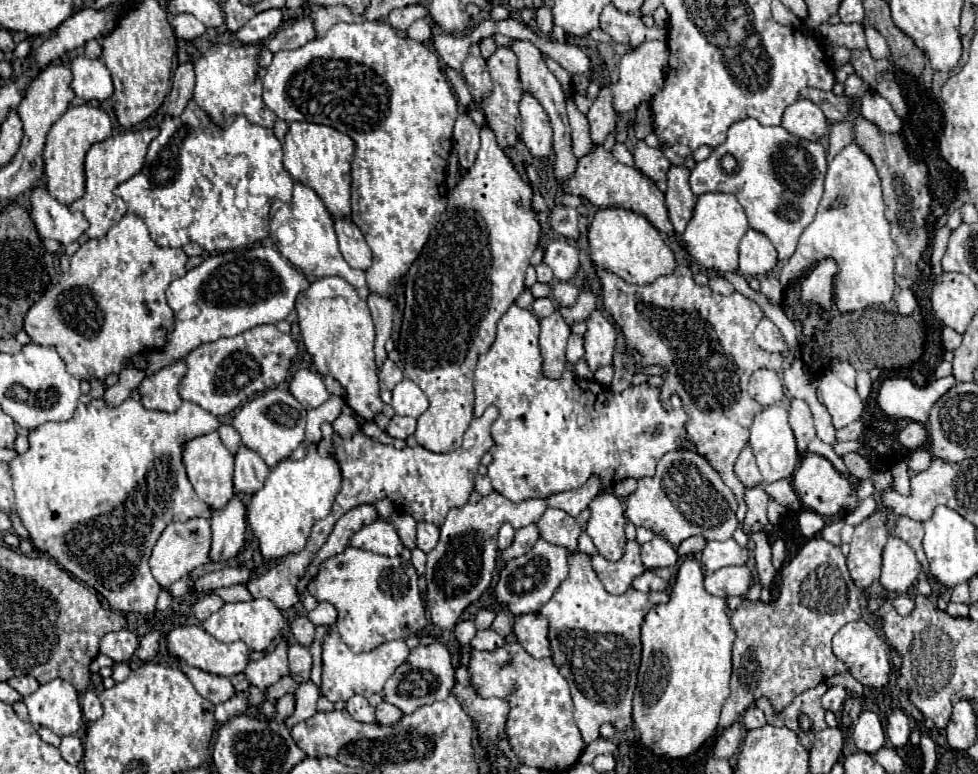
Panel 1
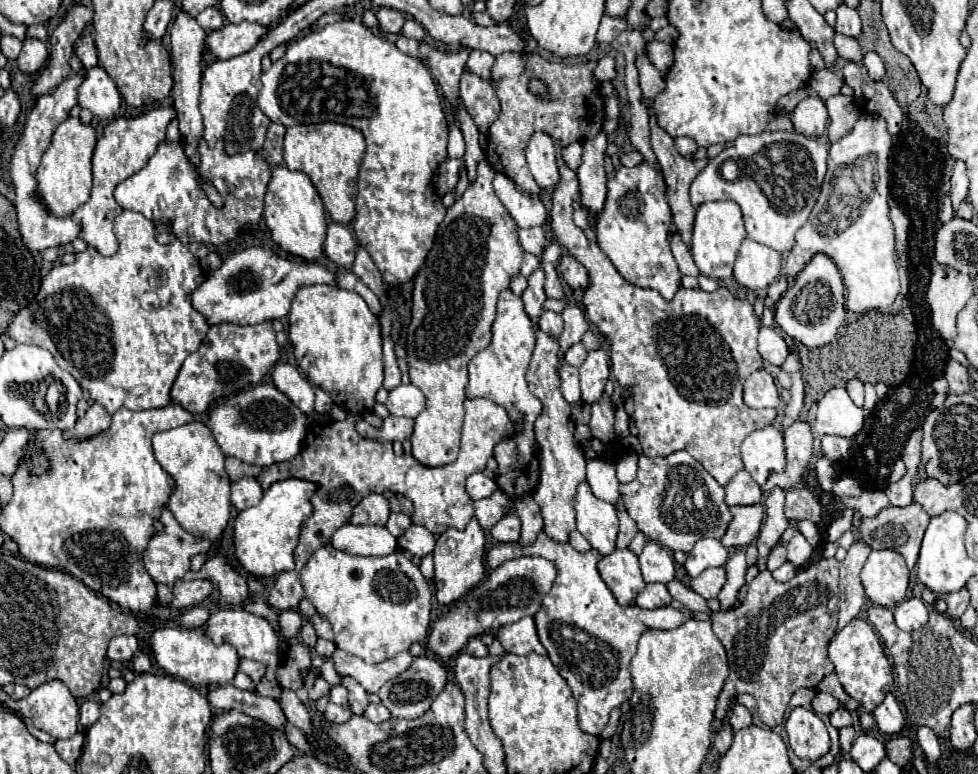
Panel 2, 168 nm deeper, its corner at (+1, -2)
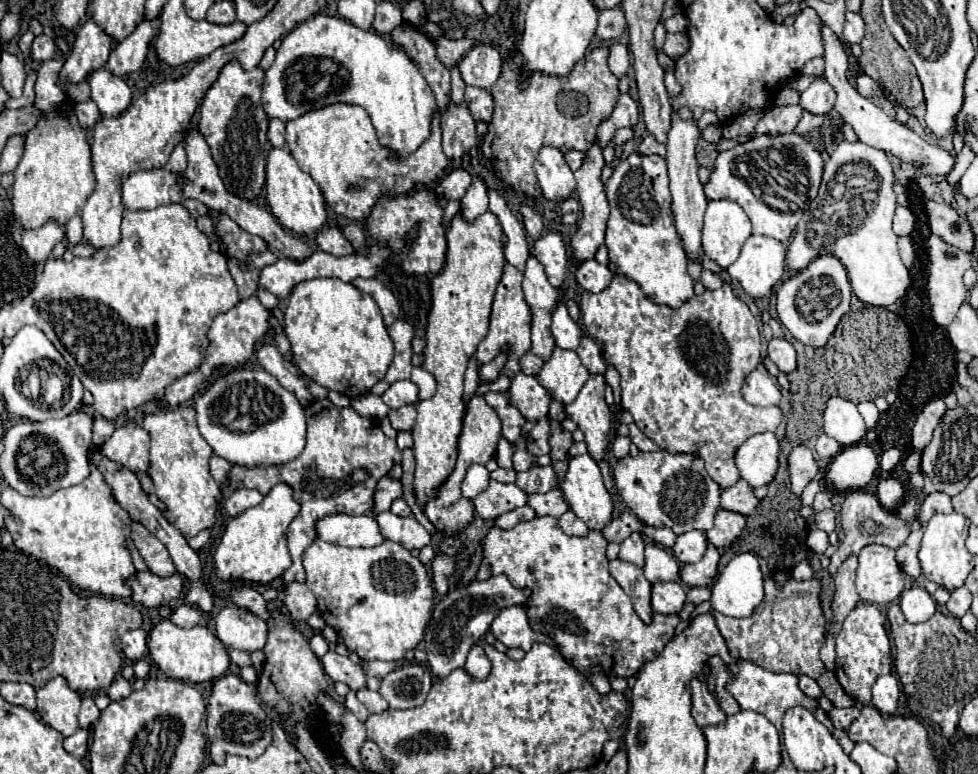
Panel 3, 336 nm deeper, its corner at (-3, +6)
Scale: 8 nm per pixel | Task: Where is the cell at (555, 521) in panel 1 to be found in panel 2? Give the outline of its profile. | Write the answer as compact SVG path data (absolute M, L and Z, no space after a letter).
M537 330L537 346L535 346L531 364L525 374L531 394L535 398L539 398L543 404L543 412L533 424L535 442L539 446L539 464L541 464L539 486L533 492L533 498L541 506L541 514L545 518L545 534L549 534L549 538L553 538L557 542L567 542L569 534L575 530L573 494L577 490L577 482L581 482L581 478L585 478L585 458L573 438L575 426L569 420L571 406L565 402L565 398L561 398L561 392L559 392L561 380L557 378L557 362L559 362L557 340L549 338L545 332Z

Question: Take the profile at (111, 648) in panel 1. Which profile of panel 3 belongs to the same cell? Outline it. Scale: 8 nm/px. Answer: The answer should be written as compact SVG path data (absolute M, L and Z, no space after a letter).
M129 630L121 636L121 650L129 660L139 660L145 656L147 648L147 632L145 630Z

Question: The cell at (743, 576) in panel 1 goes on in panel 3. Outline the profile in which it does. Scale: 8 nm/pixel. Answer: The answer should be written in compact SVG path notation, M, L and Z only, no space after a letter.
M709 546L699 562L685 564L681 568L681 580L691 588L693 586L711 588L717 576L717 564L719 564L719 550L715 546Z

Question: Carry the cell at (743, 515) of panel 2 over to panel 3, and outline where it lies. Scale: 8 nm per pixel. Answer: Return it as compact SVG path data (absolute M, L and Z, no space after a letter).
M719 510L715 516L715 526L705 532L709 544L723 548L737 540L747 526L747 518L743 514L733 514L731 510Z

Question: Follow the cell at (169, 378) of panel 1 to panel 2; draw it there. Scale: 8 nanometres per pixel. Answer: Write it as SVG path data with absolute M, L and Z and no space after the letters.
M123 210L115 218L115 234L119 240L115 256L105 258L97 250L87 248L75 256L77 260L73 264L51 268L41 282L35 302L15 314L5 334L15 342L33 342L49 350L57 364L67 370L107 414L119 408L163 408L171 402L169 390L183 360L199 348L209 330L205 316L199 314L189 300L191 292L205 280L205 272L181 240L175 238L167 244L159 244L157 222L139 212Z

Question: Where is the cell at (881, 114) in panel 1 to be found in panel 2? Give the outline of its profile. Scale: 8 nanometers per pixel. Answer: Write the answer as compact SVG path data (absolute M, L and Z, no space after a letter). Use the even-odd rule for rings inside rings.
M861 114L859 120L857 120L857 124L855 124L855 128L853 128L853 132L847 134L845 138L841 138L839 142L831 144L831 148L829 148L829 168L827 168L825 182L823 182L823 186L821 186L821 194L819 194L819 198L817 198L817 204L815 204L815 208L813 208L813 212L811 212L807 224L805 224L803 228L797 230L797 242L795 242L795 246L791 248L791 252L789 252L789 256L787 256L787 262L785 262L785 266L783 266L783 274L785 274L785 276L797 276L797 274L805 268L805 264L807 264L817 252L827 254L827 256L835 262L835 266L839 268L839 272L843 274L843 284L845 284L845 306L847 306L849 310L853 310L853 312L889 308L889 306L893 304L893 300L897 298L897 294L899 294L899 272L897 272L897 266L895 266L895 234L893 234L893 222L889 220L889 204L887 204L887 200L889 200L889 166L887 166L889 150L891 150L891 136L889 136L889 132L885 130L885 122L881 122L881 118L873 118L871 114ZM859 158L869 158L871 164L865 166L865 170L863 170L863 168L855 168L853 174L845 172L845 176L841 176L841 172L837 172L837 170L843 168L843 166L855 164L855 160L859 160Z

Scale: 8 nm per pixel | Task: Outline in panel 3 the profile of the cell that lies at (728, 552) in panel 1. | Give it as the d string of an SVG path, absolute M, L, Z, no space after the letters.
M691 530L691 532L677 536L677 542L673 546L673 554L677 560L681 560L685 564L693 564L703 558L707 548L709 548L709 542L705 538L705 532Z

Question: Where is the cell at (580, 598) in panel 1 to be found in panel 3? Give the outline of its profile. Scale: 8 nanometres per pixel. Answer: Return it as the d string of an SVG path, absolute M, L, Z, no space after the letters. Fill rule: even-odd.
M541 516L533 518L529 522L519 522L511 530L501 530L501 528L491 528L489 534L485 536L485 552L483 560L477 572L479 580L485 580L487 576L493 574L507 574L513 586L523 588L529 586L533 590L529 602L525 604L527 614L529 614L529 624L535 632L547 634L555 640L559 652L563 658L577 668L587 680L589 680L589 670L591 666L599 666L601 672L613 680L617 676L621 678L631 678L637 674L637 670L643 666L643 662L655 658L663 646L675 636L675 628L681 624L679 614L655 614L651 624L645 624L633 610L631 598L623 592L623 588L613 580L607 568L607 538L591 530L589 536L579 538L579 536L569 536L561 530L557 518L551 516ZM529 568L535 568L535 574L529 572Z

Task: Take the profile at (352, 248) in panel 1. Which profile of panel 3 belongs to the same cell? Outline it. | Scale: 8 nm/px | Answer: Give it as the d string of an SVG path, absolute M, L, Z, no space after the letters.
M331 226L323 232L317 234L317 244L323 252L329 252L333 256L347 256L347 254L353 254L353 246L351 242L343 236L341 228L339 226Z

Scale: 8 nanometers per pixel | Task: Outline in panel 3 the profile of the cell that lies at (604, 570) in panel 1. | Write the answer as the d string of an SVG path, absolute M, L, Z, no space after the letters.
M609 560L609 572L611 576L617 580L617 584L625 590L625 594L631 598L635 612L639 614L639 618L649 624L651 622L651 584L649 580L643 576L643 568L641 566L633 566L631 562L625 560Z

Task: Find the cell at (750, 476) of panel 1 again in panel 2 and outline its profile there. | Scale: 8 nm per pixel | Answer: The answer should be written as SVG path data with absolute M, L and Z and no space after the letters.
M745 470L737 472L725 488L725 504L727 506L753 506L761 502L761 488L749 478Z

